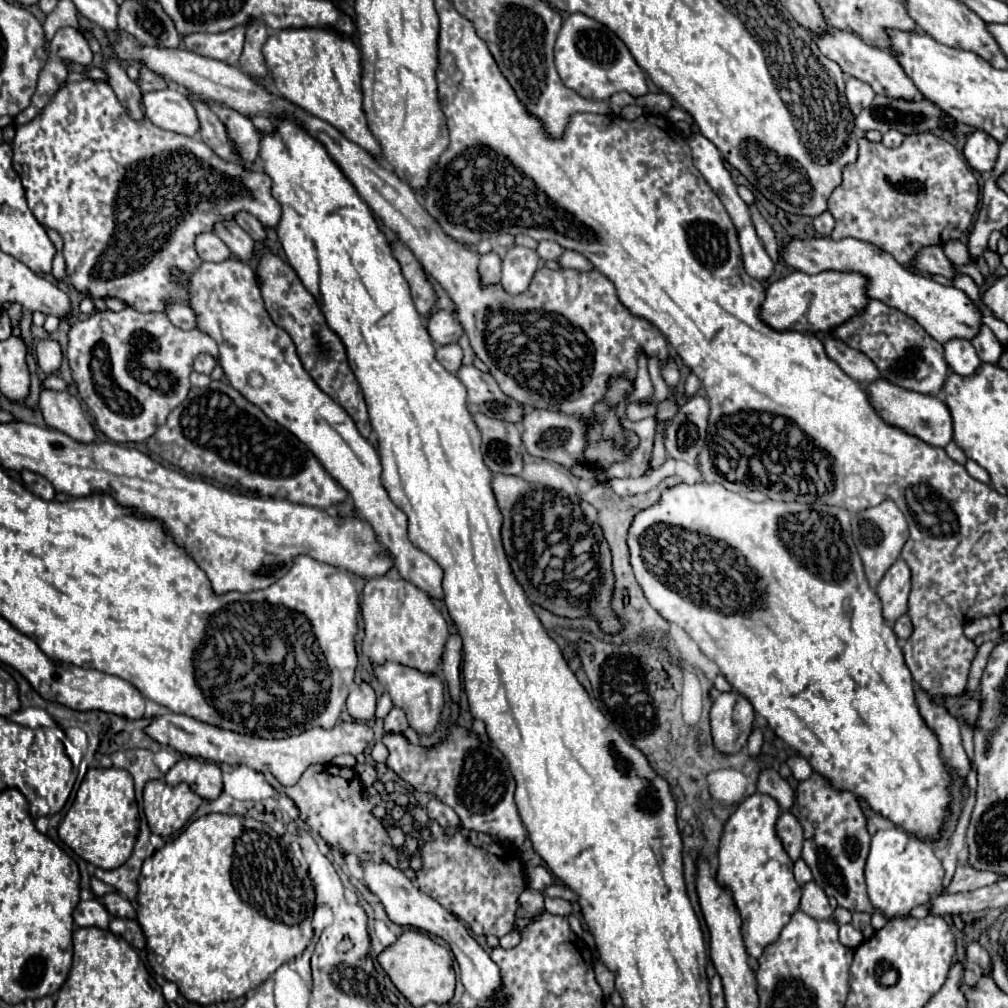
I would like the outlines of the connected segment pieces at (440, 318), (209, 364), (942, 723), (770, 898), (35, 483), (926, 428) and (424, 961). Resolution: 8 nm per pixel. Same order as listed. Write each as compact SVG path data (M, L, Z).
M436 311L434 315L430 315L426 329L436 347L456 343L460 339L460 335L464 333L460 323L456 321L454 313L448 313L448 311Z
M202 353L202 355L198 355L194 359L194 371L204 373L204 375L210 375L212 369L214 369L214 365L216 365L216 359L212 355L206 355L206 353Z
M924 689L916 691L916 701L918 701L920 715L924 717L926 725L936 733L940 741L942 757L946 757L948 765L954 767L960 777L966 777L970 769L970 761L962 747L960 721L942 703L936 703Z
M762 793L750 795L724 823L718 847L718 881L730 887L734 895L734 903L742 917L742 937L752 957L760 957L764 947L778 939L802 897L802 887L792 873L794 863L776 833L778 817L780 805L776 799Z
M22 471L22 473L20 473L20 479L22 479L22 483L24 483L32 493L40 495L42 499L48 499L48 501L54 499L56 491L54 491L52 483L48 483L48 479L44 479L42 475L32 473L32 471Z
M876 379L876 381L868 383L866 393L868 393L870 403L876 409L878 417L884 423L918 437L920 441L924 441L932 447L946 447L952 441L952 417L950 417L948 407L944 405L944 401L940 401L938 397L906 391L902 387L896 387L892 383L884 381L884 379Z
M406 929L392 947L380 953L378 961L396 985L396 989L412 1003L412 1007L424 1007L430 1001L444 1005L454 997L456 975L452 969L452 955L446 947L438 945L424 933Z

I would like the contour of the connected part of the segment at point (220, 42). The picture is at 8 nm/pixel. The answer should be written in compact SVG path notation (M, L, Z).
M234 27L228 33L220 33L220 35L188 35L188 39L184 39L186 49L210 57L210 59L218 59L224 61L228 65L236 65L242 53L242 43L244 43L244 27Z

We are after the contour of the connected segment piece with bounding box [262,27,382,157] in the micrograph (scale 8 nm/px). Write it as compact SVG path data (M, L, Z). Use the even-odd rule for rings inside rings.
M300 27L282 29L268 37L262 47L268 71L274 79L276 91L298 105L306 113L330 123L346 139L360 145L374 157L380 157L380 145L366 125L366 115L362 109L362 89L360 89L360 51L336 29Z

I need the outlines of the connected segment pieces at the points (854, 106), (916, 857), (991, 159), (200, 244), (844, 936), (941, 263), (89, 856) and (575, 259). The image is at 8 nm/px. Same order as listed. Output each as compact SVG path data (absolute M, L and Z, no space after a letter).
M848 77L846 79L846 97L848 97L848 103L850 103L850 109L854 115L858 115L864 107L868 107L876 93L872 91L872 87L860 79L854 79L854 77Z
M898 827L878 831L872 837L870 855L866 861L866 887L868 899L876 911L888 921L908 919L910 911L918 905L928 903L942 887L944 869L940 859L934 855L928 841L914 839Z
M974 131L966 137L964 157L968 165L980 173L992 171L998 155L998 141L992 139L986 131Z
M200 233L196 237L196 253L202 261L214 261L214 263L220 263L230 257L230 249L214 233Z
M848 923L848 925L840 925L840 943L842 943L842 945L854 949L854 947L858 947L862 941L864 941L862 931L858 931L856 927L852 927L850 923Z
M926 247L924 251L920 251L920 255L916 255L914 267L930 275L944 275L946 279L954 279L958 275L958 271L940 247Z
M88 769L72 807L58 827L60 839L84 861L100 869L120 867L132 853L138 833L132 775L124 769Z
M564 251L562 257L558 259L560 267L570 267L570 269L578 269L578 271L588 271L592 269L592 265L588 263L588 259L584 259L584 255L576 253L576 251Z

